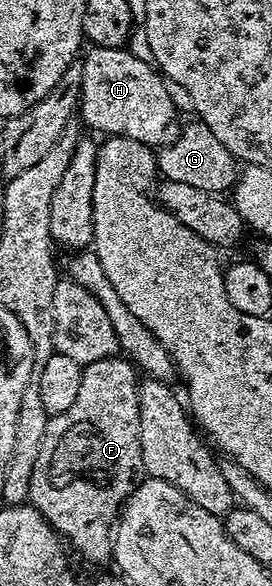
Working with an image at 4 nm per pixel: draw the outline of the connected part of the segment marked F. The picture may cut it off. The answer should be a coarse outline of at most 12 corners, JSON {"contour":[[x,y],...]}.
{"contour":[[83,364],[46,425],[28,503],[112,558],[143,471],[137,368]]}

